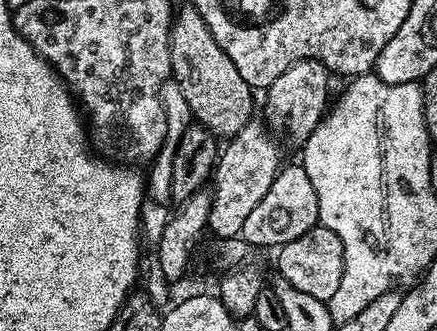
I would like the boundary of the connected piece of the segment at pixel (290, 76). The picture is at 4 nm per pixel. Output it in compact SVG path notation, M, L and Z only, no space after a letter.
M301 60L288 66L288 70L284 70L284 74L280 74L280 78L276 78L276 82L272 82L272 86L264 92L264 96L267 96L269 127L274 130L276 127L283 128L295 146L305 144L306 139L318 129L327 115L328 105L331 103L330 80L332 74L326 69L324 62L319 60Z

